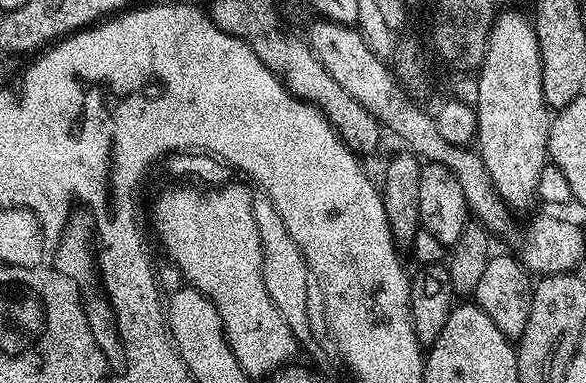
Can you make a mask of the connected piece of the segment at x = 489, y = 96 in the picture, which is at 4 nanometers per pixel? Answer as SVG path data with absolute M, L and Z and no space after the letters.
M497 20L493 26L488 50L478 70L476 81L475 136L480 136L478 152L492 180L500 200L509 210L524 209L537 200L536 192L542 175L542 167L549 160L548 127L550 110L542 95L542 59L536 38L536 30L524 21Z

